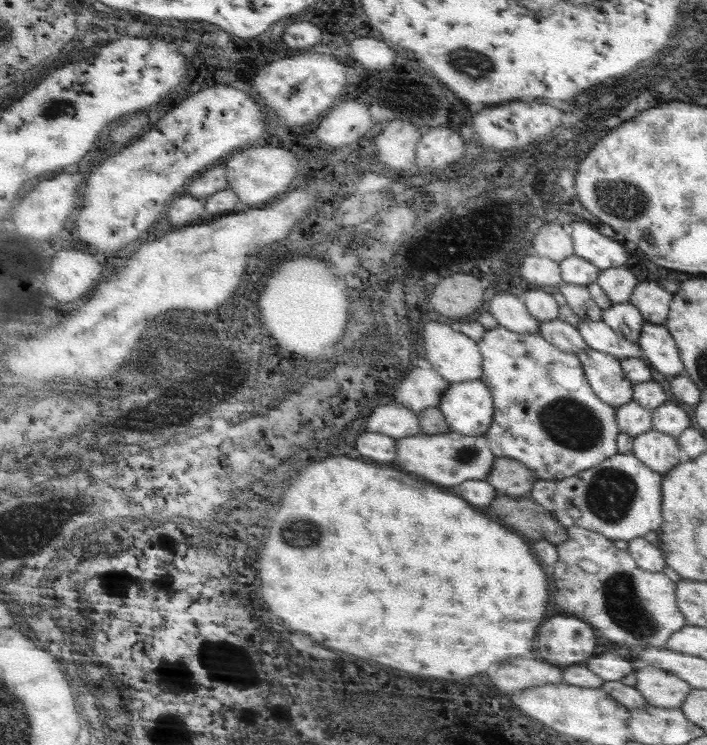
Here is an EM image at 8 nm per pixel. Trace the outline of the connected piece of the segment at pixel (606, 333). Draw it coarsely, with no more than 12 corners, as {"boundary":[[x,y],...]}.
{"boundary":[[581,320],[587,348],[615,360],[643,358],[637,344],[621,338],[605,322]]}

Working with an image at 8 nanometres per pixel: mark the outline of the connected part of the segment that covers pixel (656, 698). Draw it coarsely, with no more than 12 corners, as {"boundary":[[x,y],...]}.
{"boundary":[[653,666],[635,670],[647,706],[679,710],[691,686]]}

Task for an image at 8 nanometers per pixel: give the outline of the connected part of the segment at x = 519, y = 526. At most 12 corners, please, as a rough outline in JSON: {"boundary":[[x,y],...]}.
{"boundary":[[497,492],[491,510],[509,526],[559,546],[565,528],[533,496]]}

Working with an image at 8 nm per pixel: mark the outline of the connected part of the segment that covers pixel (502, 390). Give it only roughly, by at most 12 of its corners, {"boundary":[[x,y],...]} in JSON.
{"boundary":[[479,342],[497,458],[559,482],[617,454],[577,354]]}

